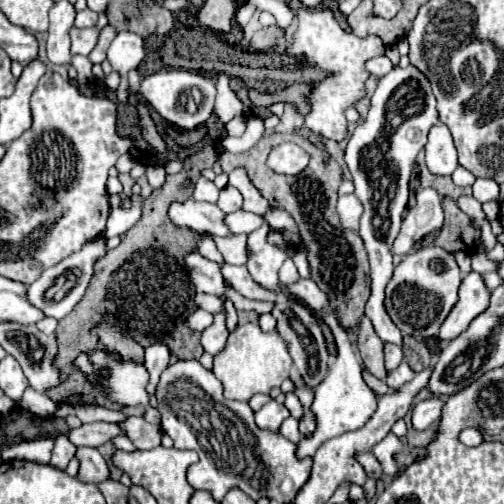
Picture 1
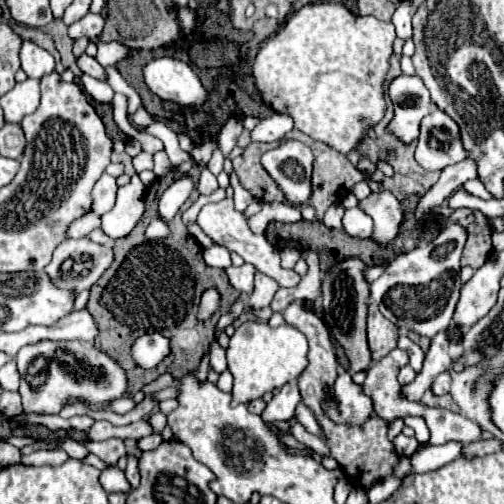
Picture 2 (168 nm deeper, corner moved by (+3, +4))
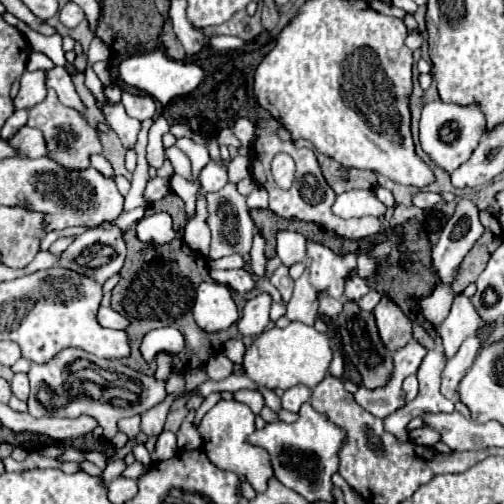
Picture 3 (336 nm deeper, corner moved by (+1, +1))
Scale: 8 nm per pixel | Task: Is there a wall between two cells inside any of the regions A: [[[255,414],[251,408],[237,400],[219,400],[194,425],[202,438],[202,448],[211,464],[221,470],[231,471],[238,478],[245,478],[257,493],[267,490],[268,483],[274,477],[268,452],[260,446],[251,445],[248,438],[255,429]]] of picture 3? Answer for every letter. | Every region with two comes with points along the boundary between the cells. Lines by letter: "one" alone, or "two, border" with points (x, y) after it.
A: one

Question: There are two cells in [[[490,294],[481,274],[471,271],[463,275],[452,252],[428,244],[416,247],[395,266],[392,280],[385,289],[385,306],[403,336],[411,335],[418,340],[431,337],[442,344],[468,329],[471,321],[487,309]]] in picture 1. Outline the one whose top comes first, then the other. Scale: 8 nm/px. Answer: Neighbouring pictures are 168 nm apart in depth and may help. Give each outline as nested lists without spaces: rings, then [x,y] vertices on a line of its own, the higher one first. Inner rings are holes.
[[[435,244],[416,247],[395,266],[392,280],[386,286],[388,316],[403,336],[411,335],[418,340],[436,339],[442,323],[458,301],[463,276],[452,252]]]
[[[468,272],[459,286],[459,298],[442,323],[436,340],[442,344],[450,342],[468,329],[470,323],[489,305],[491,291],[478,272]]]

